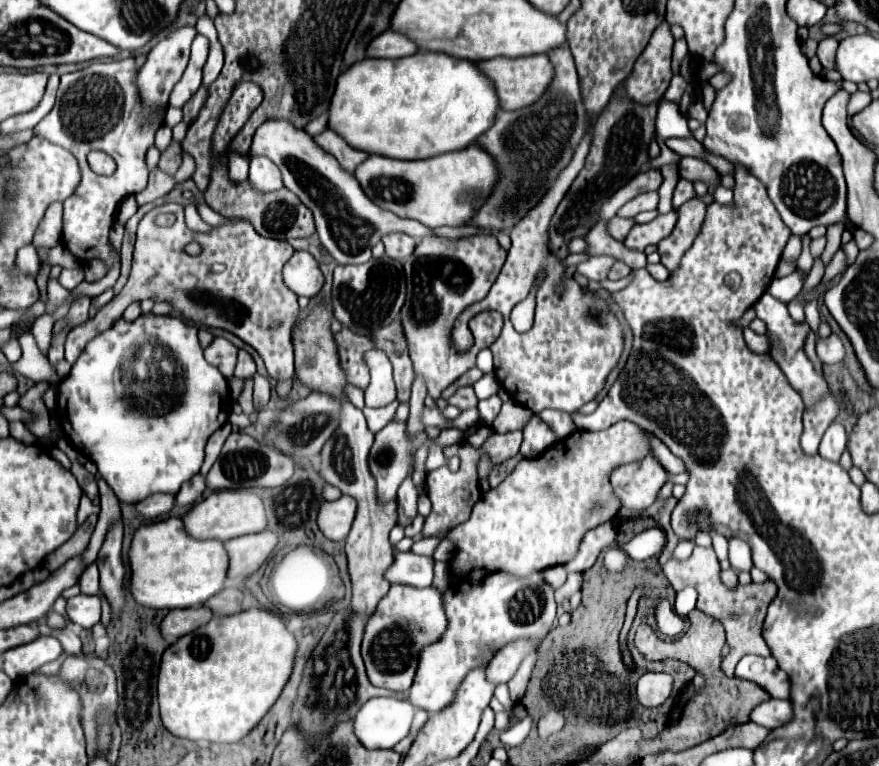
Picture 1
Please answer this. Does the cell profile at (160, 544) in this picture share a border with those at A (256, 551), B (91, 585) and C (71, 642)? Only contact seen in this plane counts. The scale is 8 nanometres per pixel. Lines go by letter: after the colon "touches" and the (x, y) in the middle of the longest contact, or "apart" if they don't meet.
A: touches (227, 556)
B: apart
C: apart

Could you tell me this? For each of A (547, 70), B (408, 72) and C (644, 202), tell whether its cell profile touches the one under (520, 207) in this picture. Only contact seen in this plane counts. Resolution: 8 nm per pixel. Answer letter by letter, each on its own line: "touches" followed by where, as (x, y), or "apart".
A: touches (543, 95)
B: touches (491, 126)
C: apart

